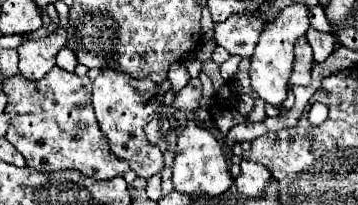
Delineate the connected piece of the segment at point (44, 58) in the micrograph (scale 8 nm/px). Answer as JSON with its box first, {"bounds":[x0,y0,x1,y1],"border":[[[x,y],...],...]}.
{"bounds":[20,26,66,80],"border":[[[60,26],[38,42],[26,40],[20,48],[20,74],[26,80],[42,80],[56,64],[56,54],[66,46],[66,30]]]}

